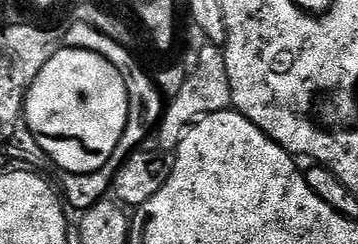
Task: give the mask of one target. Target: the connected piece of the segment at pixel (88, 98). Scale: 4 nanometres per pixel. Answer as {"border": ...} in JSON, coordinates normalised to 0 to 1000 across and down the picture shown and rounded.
{"border":[[[221,193],[156,205],[70,393],[70,520],[168,705],[254,713],[316,639],[349,545],[363,398],[338,299],[293,234]]]}

